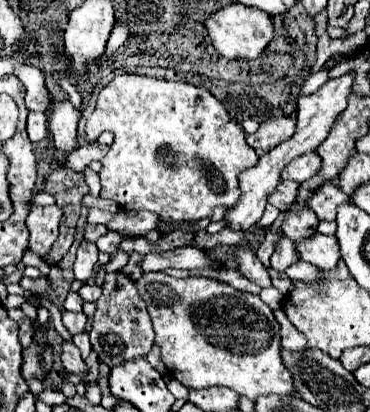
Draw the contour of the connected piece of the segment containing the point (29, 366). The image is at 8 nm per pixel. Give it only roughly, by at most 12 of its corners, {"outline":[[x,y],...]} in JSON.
{"outline":[[36,344],[24,350],[21,375],[44,380],[52,366],[52,352],[42,352],[44,364],[38,362]]}

